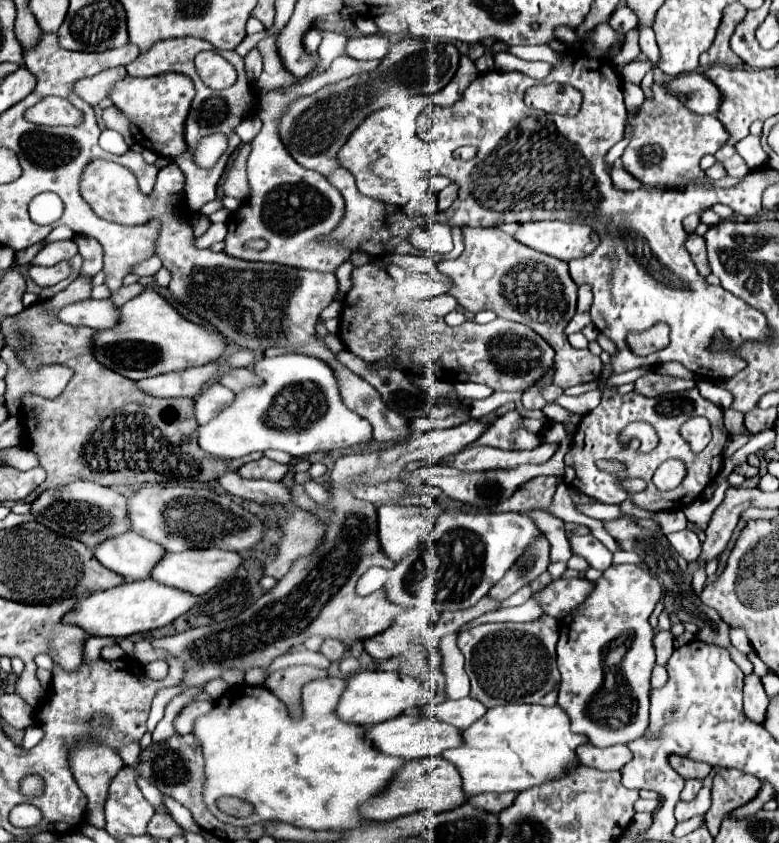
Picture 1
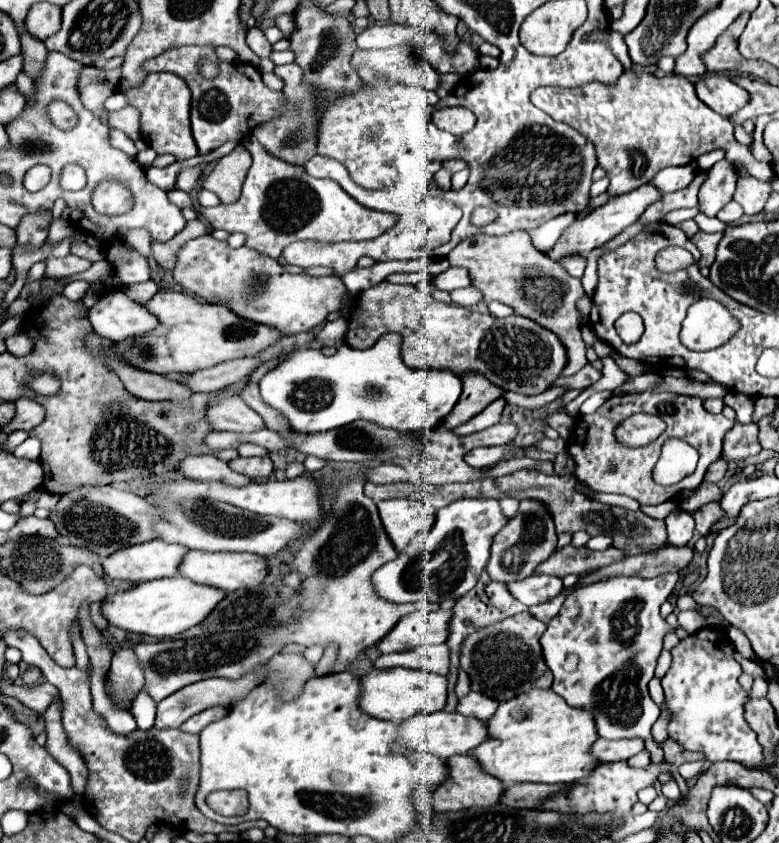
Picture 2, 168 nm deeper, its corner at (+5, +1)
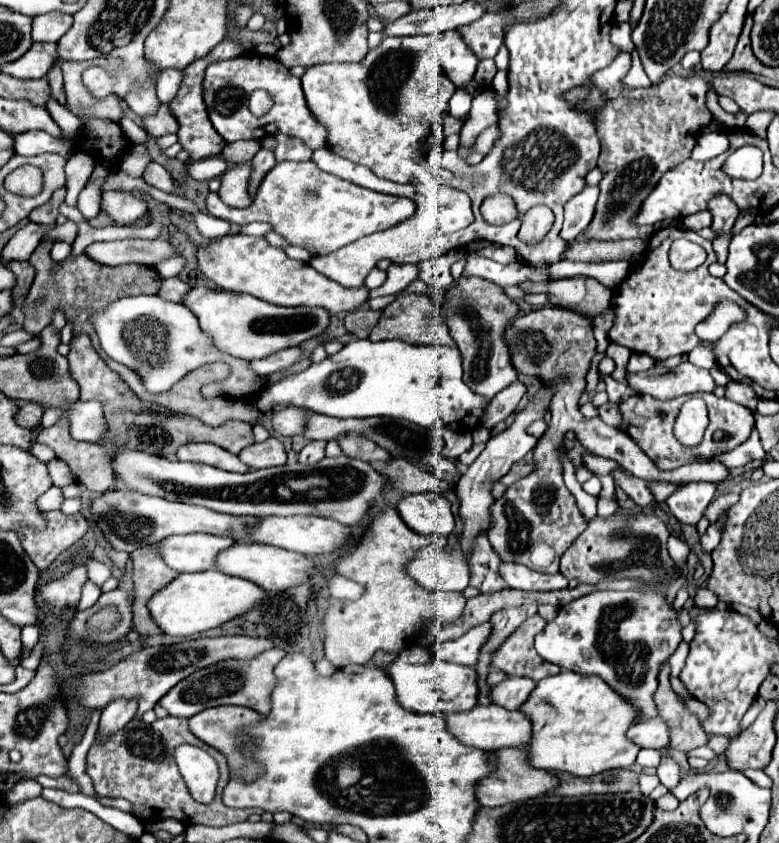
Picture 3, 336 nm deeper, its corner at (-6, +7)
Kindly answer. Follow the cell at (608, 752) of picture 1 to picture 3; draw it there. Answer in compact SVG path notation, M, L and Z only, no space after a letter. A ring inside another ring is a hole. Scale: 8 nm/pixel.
M657 716L631 726L631 730L627 730L627 738L631 738L631 742L635 742L641 748L661 750L669 744L669 728L665 720Z

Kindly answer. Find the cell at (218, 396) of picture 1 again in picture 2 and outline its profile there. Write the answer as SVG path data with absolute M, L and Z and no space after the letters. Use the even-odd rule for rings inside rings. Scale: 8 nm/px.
M224 396L212 402L208 408L208 420L214 430L256 432L264 428L262 416L248 408L240 396Z

